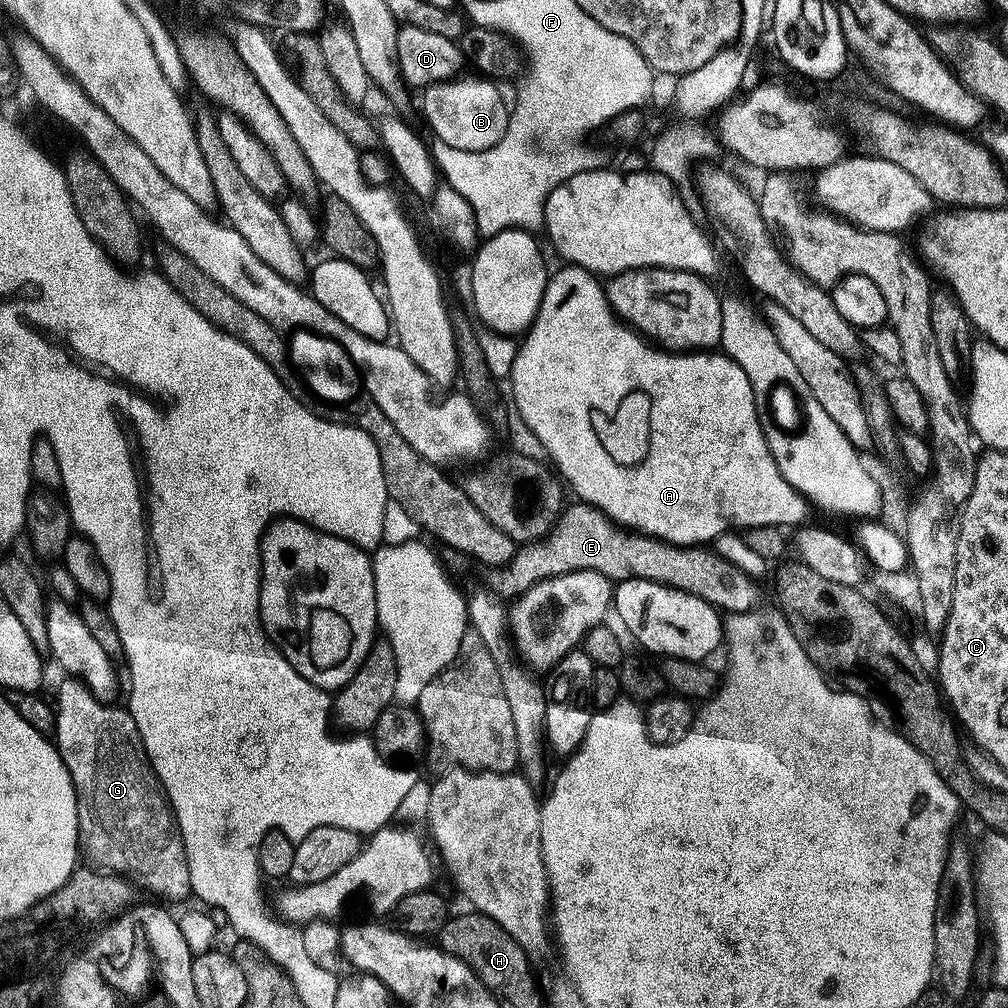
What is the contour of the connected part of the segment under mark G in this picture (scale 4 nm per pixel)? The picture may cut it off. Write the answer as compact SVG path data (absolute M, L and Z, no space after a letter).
M71 678L63 682L65 684L54 699L54 743L60 751L66 770L70 770L78 798L78 826L83 859L91 867L121 876L137 889L145 888L160 898L172 902L189 899L192 884L180 827L176 824L176 815L172 812L172 803L164 793L162 782L148 760L131 712L124 706L112 708L109 712L92 712L92 704L95 705L97 699L88 687Z

